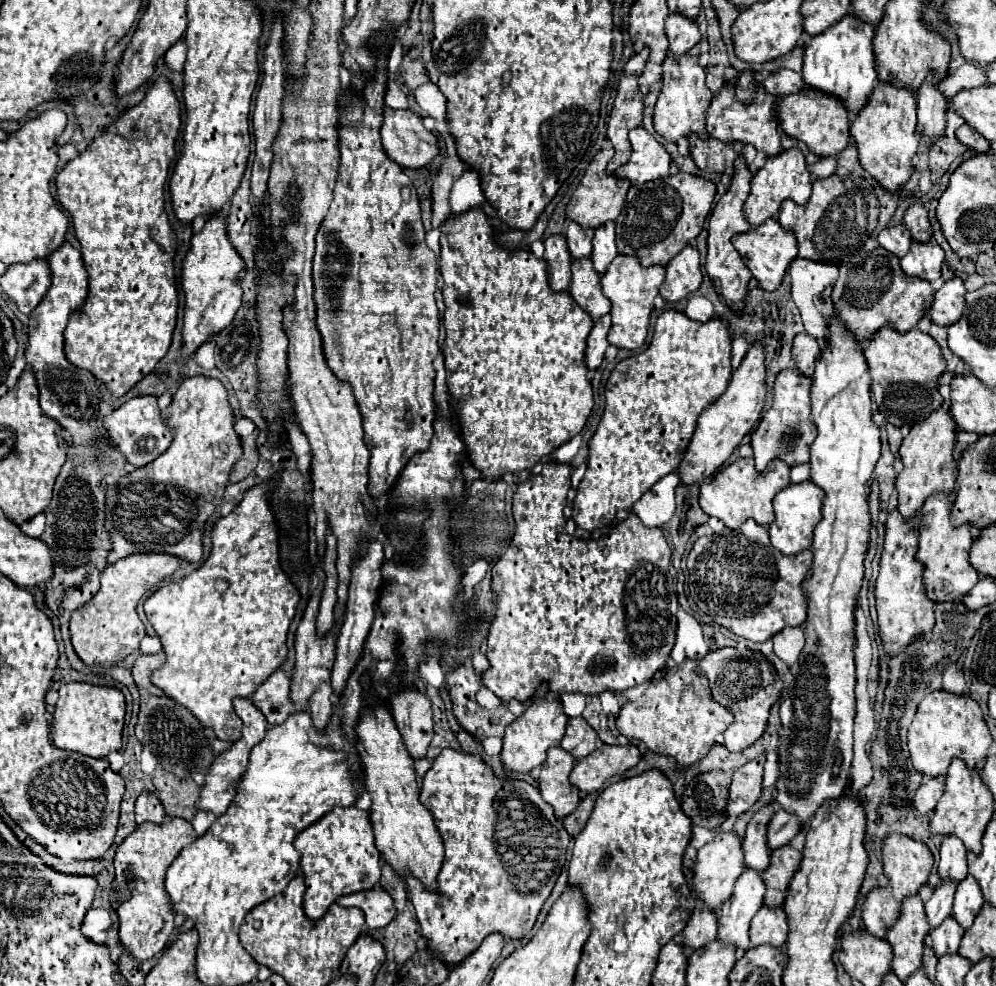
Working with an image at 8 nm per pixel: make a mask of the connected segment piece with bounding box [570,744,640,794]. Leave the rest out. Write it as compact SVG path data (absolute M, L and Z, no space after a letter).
M602 744L590 756L576 762L570 774L570 784L578 790L592 794L616 774L624 774L640 760L636 746L608 746Z

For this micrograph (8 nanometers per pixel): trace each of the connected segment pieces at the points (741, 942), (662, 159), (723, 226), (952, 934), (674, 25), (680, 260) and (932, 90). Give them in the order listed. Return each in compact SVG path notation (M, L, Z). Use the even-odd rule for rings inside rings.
M744 870L736 880L732 896L724 902L718 914L718 940L736 946L738 952L750 950L748 928L752 916L760 910L766 886L756 870Z
M638 126L630 130L628 140L632 146L632 154L630 160L614 172L618 178L628 180L632 186L638 186L668 176L668 168L672 162L670 154L654 136Z
M736 158L736 170L732 176L732 186L730 190L718 200L718 204L714 206L712 214L710 214L710 222L708 222L708 254L706 254L706 274L712 280L712 286L716 290L718 296L722 296L722 300L730 306L730 310L742 310L742 298L746 298L746 290L748 290L748 282L752 278L748 266L744 264L742 256L736 252L736 248L732 246L732 236L734 234L742 234L746 230L750 230L748 220L744 218L742 212L742 204L748 198L750 192L750 180L752 174L748 172L746 164L742 158Z
M948 916L938 926L938 930L934 930L930 934L932 936L932 950L934 950L936 958L942 958L946 954L956 954L960 940L962 940L962 934L964 934L964 930L958 926L958 922L954 922L954 918Z
M674 12L666 18L666 36L668 36L668 56L680 56L690 52L700 42L698 24Z
M686 246L666 264L666 280L660 286L660 296L666 302L678 302L696 292L702 282L700 254L696 248Z
M926 80L918 90L918 130L924 134L924 138L942 138L946 128L944 104L946 98L938 90L938 84L934 86L932 80Z

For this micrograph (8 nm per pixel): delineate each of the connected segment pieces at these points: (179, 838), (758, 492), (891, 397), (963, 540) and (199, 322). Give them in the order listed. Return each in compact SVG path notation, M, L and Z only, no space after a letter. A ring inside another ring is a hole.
M170 818L168 822L156 826L146 822L138 826L116 850L114 856L114 884L126 884L132 890L132 898L126 902L112 900L112 908L118 914L118 938L122 948L128 950L132 960L144 962L160 954L174 932L174 914L170 910L168 894L164 890L164 876L168 866L180 854L180 850L196 840L196 832L190 822L182 818Z
M740 458L734 464L720 470L706 486L700 488L700 506L708 516L722 520L730 530L740 528L748 518L756 520L762 526L768 526L774 520L772 500L788 484L790 466L786 466L784 462L774 460L764 472L756 472L752 458Z
M884 326L872 336L864 356L872 376L872 400L892 426L914 426L914 422L922 422L926 414L932 414L942 406L944 398L938 392L938 378L946 370L946 360L932 336L918 328L900 334L894 328Z
M934 494L926 500L922 506L922 520L918 524L918 552L916 560L924 564L924 592L932 602L958 602L976 582L978 582L978 572L970 566L968 562L968 552L974 542L972 538L972 528L970 524L952 528L950 522L950 506L954 502L956 494L944 496L944 494Z
M220 216L208 218L202 232L192 236L190 250L184 258L180 274L186 298L182 350L180 350L182 356L192 356L204 342L208 342L214 334L220 334L234 320L234 314L240 308L240 298L242 298L242 288L238 284L242 272L244 272L244 262L228 240L226 222L222 222Z

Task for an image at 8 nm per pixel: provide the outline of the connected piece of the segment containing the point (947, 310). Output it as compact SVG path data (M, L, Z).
M952 278L944 282L944 286L934 294L934 304L926 316L934 324L940 324L946 328L952 326L964 310L964 294L966 294L966 286L960 278Z

